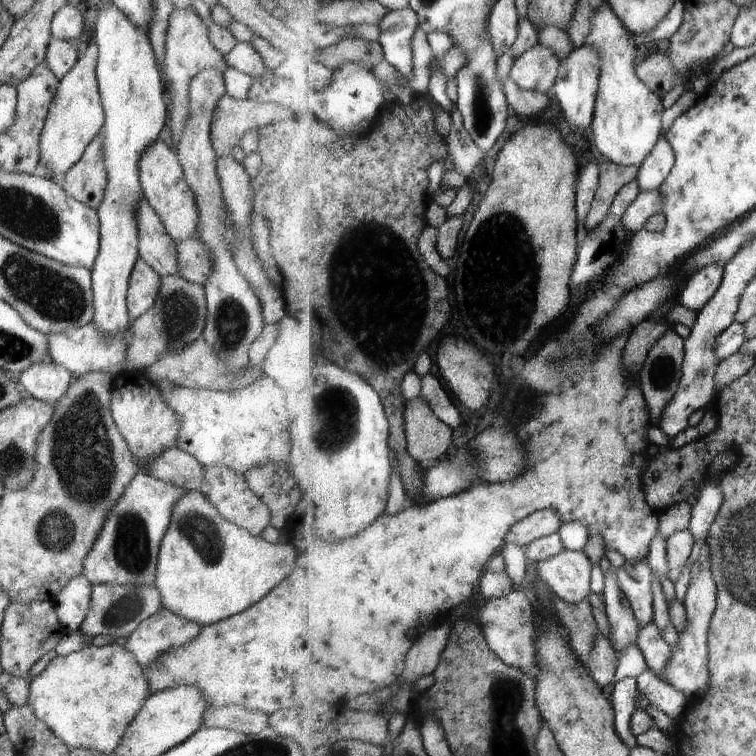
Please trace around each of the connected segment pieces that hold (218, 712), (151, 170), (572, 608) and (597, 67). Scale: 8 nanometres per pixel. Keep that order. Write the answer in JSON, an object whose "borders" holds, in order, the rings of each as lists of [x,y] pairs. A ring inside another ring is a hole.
{"borders":[[[[239,705],[210,707],[202,720],[202,727],[221,727],[244,735],[254,735],[268,728],[268,716],[258,710]]],[[[160,140],[142,154],[139,163],[139,178],[144,199],[160,218],[166,233],[175,241],[196,239],[199,230],[199,211],[196,207],[194,192],[190,189],[185,173],[178,162],[176,152]]],[[[557,598],[557,606],[561,620],[571,633],[574,648],[582,660],[592,657],[598,647],[601,631],[590,600],[582,604],[569,604],[566,600]]],[[[591,47],[578,48],[568,59],[561,62],[559,78],[556,82],[553,97],[555,104],[566,112],[568,124],[578,130],[590,130],[597,113],[597,102],[601,88],[601,56]]]]}

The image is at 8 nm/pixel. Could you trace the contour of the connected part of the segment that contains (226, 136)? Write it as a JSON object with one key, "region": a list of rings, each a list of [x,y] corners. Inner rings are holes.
{"region":[[[227,94],[217,102],[211,120],[211,146],[218,157],[232,155],[241,137],[251,128],[268,124],[266,108],[249,99],[238,101]]]}

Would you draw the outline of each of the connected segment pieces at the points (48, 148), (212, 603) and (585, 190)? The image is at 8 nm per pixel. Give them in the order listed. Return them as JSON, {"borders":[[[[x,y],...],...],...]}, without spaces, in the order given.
{"borders":[[[[91,42],[84,57],[59,81],[58,91],[50,104],[39,137],[39,164],[57,179],[66,175],[80,161],[86,146],[104,125],[103,107],[95,76],[97,57],[97,47]]],[[[186,492],[187,494],[181,500],[178,500],[178,503],[174,506],[169,528],[167,529],[166,535],[163,537],[157,559],[157,572],[155,575],[154,586],[158,590],[161,606],[167,612],[170,612],[183,620],[189,621],[190,623],[198,624],[200,628],[202,628],[231,618],[236,614],[244,612],[244,610],[247,610],[250,606],[257,604],[264,596],[266,596],[266,594],[269,594],[276,586],[278,586],[278,584],[280,584],[280,582],[283,582],[288,577],[288,572],[292,572],[292,564],[294,564],[296,554],[292,554],[293,546],[290,543],[270,544],[265,542],[260,535],[253,536],[244,528],[225,520],[218,513],[218,510],[210,504],[200,492]]],[[[586,163],[586,168],[580,171],[577,181],[577,214],[579,226],[587,227],[587,219],[596,201],[601,184],[600,164]]]]}

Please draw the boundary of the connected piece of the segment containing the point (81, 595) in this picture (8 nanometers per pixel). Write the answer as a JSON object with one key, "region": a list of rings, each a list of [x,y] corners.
{"region":[[[83,576],[75,577],[54,602],[57,618],[65,632],[79,630],[86,617],[93,588]]]}

